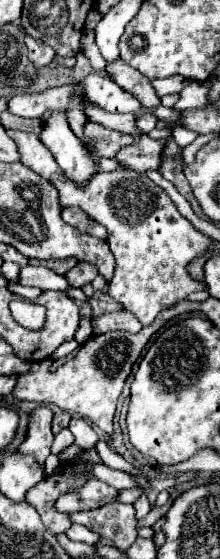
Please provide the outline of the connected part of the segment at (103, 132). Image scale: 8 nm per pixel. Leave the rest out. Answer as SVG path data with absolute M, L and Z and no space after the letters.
M88 121L84 125L84 137L88 139L86 151L96 161L102 157L114 157L122 147L134 143L134 137L114 131L114 129L106 129L92 121Z

